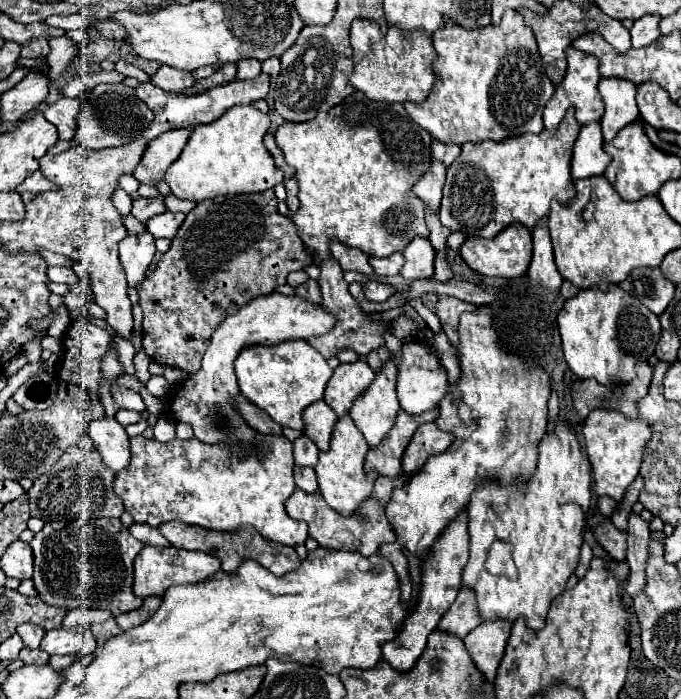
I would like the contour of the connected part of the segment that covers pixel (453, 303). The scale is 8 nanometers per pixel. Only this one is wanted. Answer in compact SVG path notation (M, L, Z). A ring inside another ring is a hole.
M438 297L438 305L436 305L436 315L440 317L440 323L442 323L442 329L444 333L448 335L448 341L454 349L456 355L458 353L458 323L460 323L460 315L466 313L466 311L476 311L478 307L472 305L472 303L466 303L466 301L460 301L460 299L454 299L454 297Z

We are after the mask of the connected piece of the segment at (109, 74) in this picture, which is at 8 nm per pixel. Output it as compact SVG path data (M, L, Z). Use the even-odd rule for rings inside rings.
M101 70L93 75L88 75L87 78L88 80L86 81L86 87L92 89L101 83L120 83L125 76L118 73L116 70Z

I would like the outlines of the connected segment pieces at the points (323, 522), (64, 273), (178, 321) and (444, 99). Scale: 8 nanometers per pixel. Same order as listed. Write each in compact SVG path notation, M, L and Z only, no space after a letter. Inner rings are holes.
M296 489L284 505L286 505L288 515L292 515L298 521L308 523L310 537L316 539L320 543L320 547L326 547L326 549L356 551L356 553L362 553L364 557L370 557L378 551L378 547L382 543L396 541L396 533L392 531L392 525L388 523L386 515L384 515L384 507L374 497L364 501L364 505L360 505L360 509L358 509L358 513L354 513L354 517L338 515L332 507L328 507L328 503L320 497L320 493L310 493L308 495L300 489Z
M48 267L48 277L54 283L64 283L64 285L74 285L78 281L76 271L70 267Z
M274 189L200 201L186 215L176 237L172 239L170 249L162 255L156 269L146 277L144 283L140 283L138 295L144 311L142 345L146 355L160 365L176 367L186 373L200 371L200 361L210 343L210 335L228 315L234 315L254 297L270 295L276 287L286 283L288 273L306 269L312 263L314 257L300 239L294 221L278 211Z
M506 11L500 25L488 25L474 31L460 29L460 25L454 25L446 17L446 27L436 31L432 41L438 53L434 69L440 81L424 103L404 103L404 107L408 117L412 117L412 121L426 129L434 139L442 143L464 145L466 141L480 143L484 139L504 141L524 133L540 133L544 129L542 111L554 95L554 85L544 73L534 33L524 25L524 17L518 11Z

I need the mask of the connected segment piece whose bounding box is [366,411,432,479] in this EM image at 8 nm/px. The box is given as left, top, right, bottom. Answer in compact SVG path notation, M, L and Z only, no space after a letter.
M400 411L396 417L396 425L390 429L388 437L376 447L368 451L366 457L366 473L376 471L378 475L396 479L400 477L402 471L402 455L418 429L420 423L428 421L432 415L422 415L422 417L408 417L408 413Z

